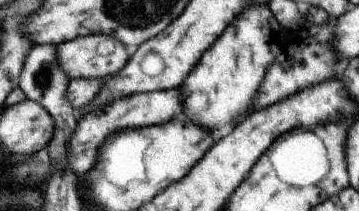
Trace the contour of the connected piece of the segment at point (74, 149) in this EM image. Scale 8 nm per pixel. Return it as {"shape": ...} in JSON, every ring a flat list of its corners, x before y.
{"shape":[[180,86,176,89,162,91,151,91,150,93,137,93,130,95,124,99,116,99,114,103,110,103,108,107,102,107,100,111,94,109,92,113,84,115,82,119,77,120,76,131,70,139,70,147,68,147,68,167,78,173,84,175,92,169,94,165,94,157,96,157,96,145,100,147,106,137,116,131,116,129,124,129,124,127,150,127,164,125,166,121,174,121,182,116,182,95,180,95]]}

